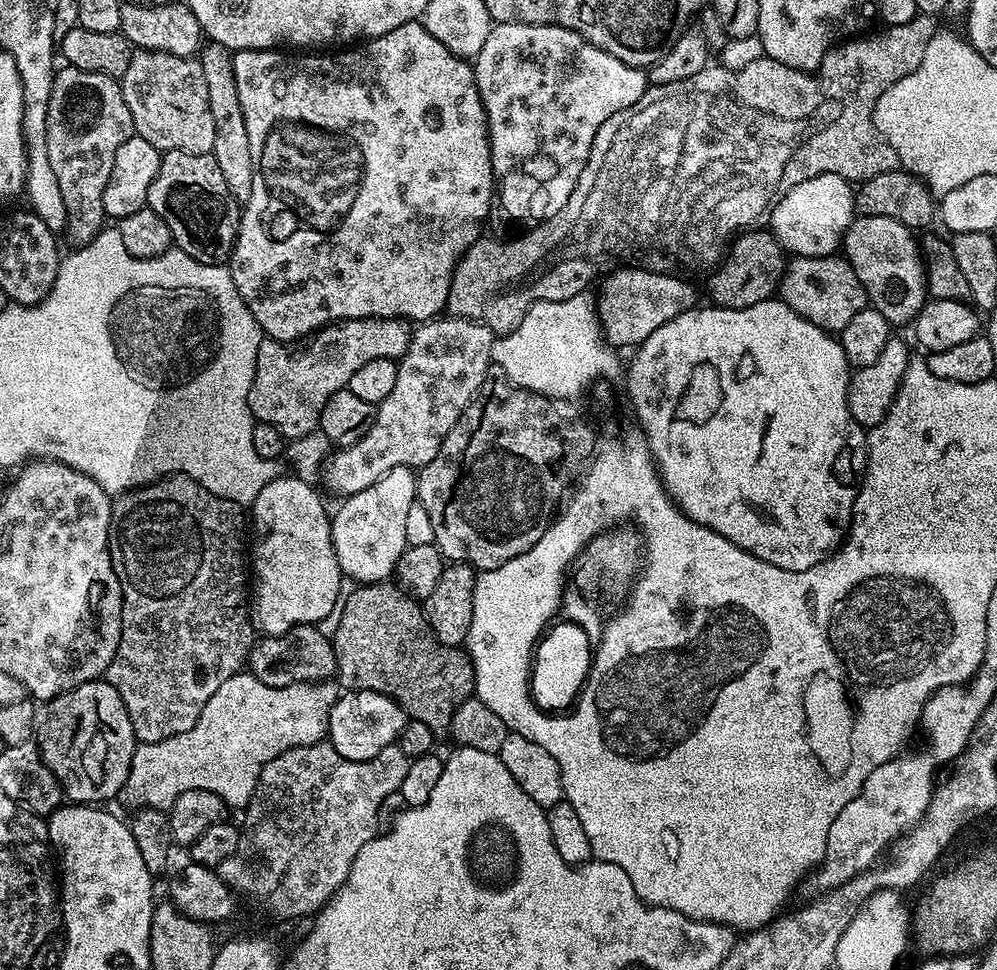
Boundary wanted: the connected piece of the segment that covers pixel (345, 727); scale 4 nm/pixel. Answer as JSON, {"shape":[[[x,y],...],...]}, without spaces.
{"shape":[[[374,690],[345,691],[337,695],[330,710],[326,740],[334,746],[334,750],[338,750],[338,754],[342,754],[342,758],[350,762],[366,762],[382,754],[386,746],[397,743],[409,719],[402,706],[386,694],[378,694]]]}

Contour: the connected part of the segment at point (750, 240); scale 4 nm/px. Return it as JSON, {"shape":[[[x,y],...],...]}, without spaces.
{"shape":[[[744,230],[731,241],[718,267],[707,277],[708,296],[717,308],[749,308],[777,295],[786,267],[786,252],[771,231]]]}

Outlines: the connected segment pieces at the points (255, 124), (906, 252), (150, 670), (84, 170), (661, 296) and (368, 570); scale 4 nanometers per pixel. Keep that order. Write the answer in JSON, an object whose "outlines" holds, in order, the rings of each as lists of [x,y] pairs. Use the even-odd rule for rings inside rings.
{"outlines":[[[[411,20],[411,21],[410,21],[410,22],[406,22],[406,23],[405,23],[405,24],[403,24],[403,25],[402,25],[402,26],[398,26],[398,30],[390,30],[390,34],[386,34],[386,35],[385,35],[385,36],[373,36],[373,37],[371,37],[371,38],[368,38],[368,39],[365,39],[365,40],[364,40],[364,41],[363,41],[363,42],[360,42],[360,43],[357,43],[357,44],[356,44],[356,45],[355,45],[355,46],[348,46],[348,47],[345,47],[345,48],[348,48],[348,49],[346,49],[346,50],[345,50],[345,52],[332,52],[332,53],[330,53],[330,54],[329,54],[329,56],[316,56],[316,55],[320,55],[320,54],[292,54],[292,55],[296,55],[296,56],[287,56],[287,54],[286,54],[286,53],[284,53],[284,52],[287,52],[287,51],[284,51],[284,50],[277,50],[277,49],[276,49],[276,48],[245,48],[245,49],[243,49],[243,50],[240,50],[240,51],[237,51],[237,52],[236,52],[236,53],[235,53],[235,55],[233,55],[233,58],[232,58],[232,65],[233,65],[233,66],[234,66],[234,82],[235,82],[235,83],[236,83],[236,85],[237,85],[237,86],[238,86],[238,102],[240,102],[240,103],[241,103],[241,104],[242,104],[242,118],[243,118],[243,119],[244,119],[244,121],[245,121],[245,122],[246,122],[246,134],[250,134],[250,154],[251,154],[251,155],[252,155],[252,157],[253,157],[253,158],[254,158],[254,186],[253,186],[253,187],[252,187],[252,193],[251,193],[251,194],[250,194],[250,198],[249,198],[249,199],[248,199],[248,201],[246,201],[246,203],[245,203],[245,204],[244,204],[244,205],[243,205],[243,208],[242,208],[242,212],[243,212],[243,215],[241,215],[241,218],[240,218],[240,229],[239,229],[239,230],[238,230],[238,231],[236,231],[236,246],[235,246],[235,248],[233,248],[233,250],[232,250],[232,255],[231,255],[231,257],[230,257],[230,271],[231,271],[231,273],[232,273],[232,277],[233,277],[233,278],[234,278],[234,286],[238,286],[238,294],[242,294],[242,302],[246,302],[246,306],[247,306],[247,307],[248,307],[248,309],[249,309],[249,310],[250,310],[250,314],[254,314],[254,318],[255,318],[255,319],[256,319],[256,321],[257,321],[257,322],[258,322],[258,326],[259,326],[259,327],[260,327],[260,331],[261,331],[261,332],[263,332],[263,333],[264,333],[264,335],[265,335],[265,337],[267,337],[267,339],[269,339],[269,340],[283,340],[283,341],[285,341],[285,342],[299,342],[299,341],[301,341],[301,340],[303,340],[303,339],[305,339],[305,338],[307,338],[307,337],[309,337],[309,336],[311,336],[311,335],[313,335],[313,334],[315,334],[315,333],[317,333],[317,332],[319,332],[319,331],[320,331],[320,329],[321,329],[321,328],[324,328],[324,327],[325,327],[325,326],[326,326],[326,325],[327,325],[327,324],[334,324],[334,323],[336,323],[336,321],[337,321],[337,320],[390,320],[390,319],[393,319],[393,318],[399,318],[399,319],[402,319],[402,320],[406,320],[406,321],[409,321],[409,322],[423,322],[423,321],[426,321],[426,320],[430,320],[430,319],[433,319],[433,318],[436,318],[436,317],[439,317],[439,316],[440,316],[440,315],[441,315],[441,313],[443,313],[443,312],[444,312],[444,311],[445,311],[445,309],[447,309],[447,306],[448,306],[448,295],[449,295],[449,294],[450,294],[450,286],[451,286],[451,285],[452,285],[452,272],[453,272],[453,270],[455,270],[455,269],[456,269],[456,264],[457,264],[457,263],[458,263],[458,261],[459,261],[459,260],[461,260],[461,258],[463,258],[463,256],[464,256],[464,255],[465,255],[465,254],[466,254],[466,250],[467,250],[467,249],[468,249],[468,247],[469,247],[469,246],[471,246],[471,244],[472,244],[472,243],[474,243],[474,242],[475,242],[475,240],[479,240],[479,239],[481,239],[481,236],[482,236],[482,233],[483,233],[483,232],[480,232],[480,231],[482,231],[482,230],[483,230],[483,228],[484,228],[484,224],[483,224],[483,220],[484,220],[484,219],[486,219],[486,218],[487,218],[487,216],[490,216],[490,209],[491,209],[491,208],[492,208],[492,207],[493,207],[493,204],[494,204],[494,181],[493,181],[493,178],[492,178],[492,151],[491,151],[491,150],[490,150],[490,146],[489,146],[489,145],[488,145],[488,119],[487,119],[487,118],[486,118],[486,114],[485,114],[485,113],[484,113],[484,104],[483,104],[483,103],[482,103],[482,102],[481,102],[481,100],[480,100],[480,91],[479,91],[479,90],[478,90],[478,86],[477,86],[477,85],[476,85],[476,73],[475,73],[475,71],[474,71],[474,68],[473,68],[473,65],[472,65],[472,64],[471,64],[471,63],[469,63],[469,61],[468,61],[468,60],[467,60],[467,59],[465,59],[465,57],[462,57],[462,56],[456,56],[456,55],[454,55],[454,54],[453,54],[453,53],[452,53],[452,51],[451,51],[451,50],[450,50],[450,49],[449,49],[449,48],[447,48],[447,47],[446,47],[446,46],[442,46],[442,42],[438,42],[438,38],[434,38],[434,34],[430,34],[430,33],[429,33],[429,32],[428,32],[428,31],[426,31],[426,30],[425,30],[425,29],[424,29],[424,25],[423,25],[423,23],[421,23],[421,21],[420,21],[420,20]],[[264,223],[268,223],[268,224],[269,224],[269,226],[270,226],[270,227],[272,227],[272,228],[277,228],[277,232],[267,232],[267,230],[266,230],[266,229],[264,229]]],[[[857,215],[845,230],[842,243],[843,259],[858,274],[858,282],[862,282],[864,292],[868,296],[868,304],[882,314],[889,324],[899,326],[907,322],[915,321],[916,316],[926,303],[926,285],[924,282],[924,261],[922,259],[922,248],[915,240],[913,229],[898,222],[894,218],[885,216],[862,216]]],[[[173,474],[165,476],[154,484],[146,484],[142,488],[133,488],[131,492],[121,492],[113,499],[112,517],[108,527],[108,549],[114,562],[114,570],[122,586],[122,638],[118,642],[118,650],[110,662],[106,679],[122,698],[126,710],[130,714],[130,722],[134,726],[134,734],[141,744],[158,742],[183,732],[189,732],[198,722],[206,702],[214,698],[214,690],[226,682],[226,678],[236,675],[245,667],[249,652],[254,647],[254,629],[250,615],[250,568],[246,563],[246,544],[244,548],[244,524],[246,528],[246,512],[241,505],[232,500],[222,498],[198,481],[188,476]]],[[[71,66],[61,69],[56,72],[54,86],[50,90],[46,146],[50,166],[54,166],[54,174],[58,174],[62,194],[66,198],[66,236],[73,240],[73,245],[79,246],[90,243],[105,227],[102,194],[106,190],[106,182],[110,182],[110,170],[114,170],[114,154],[118,154],[118,146],[122,146],[122,142],[134,135],[134,129],[130,106],[126,106],[117,77]]],[[[627,266],[617,267],[607,275],[603,277],[602,335],[613,349],[635,349],[643,340],[650,338],[650,334],[654,334],[658,326],[666,326],[666,322],[670,322],[678,314],[686,314],[697,307],[696,288],[692,285],[695,283],[683,276]]],[[[394,466],[374,486],[366,486],[366,490],[358,490],[358,494],[347,497],[344,504],[331,517],[332,541],[338,558],[338,566],[345,577],[348,576],[352,582],[361,585],[379,584],[387,581],[395,573],[398,558],[402,558],[404,549],[408,547],[406,542],[406,517],[410,506],[416,504],[416,478],[417,473],[406,466]]]]}

